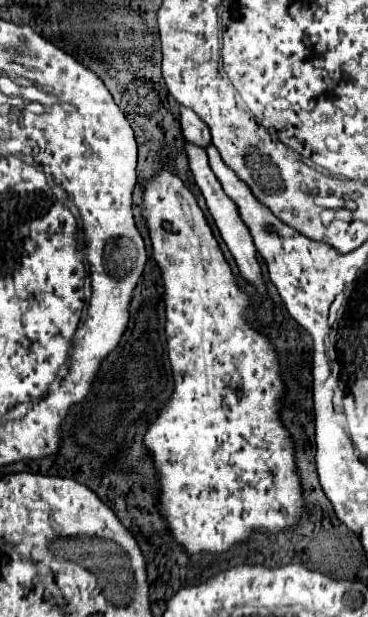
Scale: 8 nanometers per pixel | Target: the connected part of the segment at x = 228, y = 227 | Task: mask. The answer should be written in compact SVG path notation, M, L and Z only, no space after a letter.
M184 141L184 151L186 151L186 155L188 155L190 171L192 171L194 179L196 179L196 185L200 187L200 191L202 191L202 195L204 195L204 199L206 199L208 211L210 211L210 215L214 217L216 227L218 227L218 231L220 231L220 235L222 235L224 243L228 245L230 253L234 255L234 259L236 259L236 263L238 263L238 269L240 269L242 277L244 277L246 281L250 281L252 285L256 285L256 289L258 289L260 293L264 293L264 291L266 291L266 287L264 287L264 283L262 283L260 265L258 265L258 261L256 261L256 247L254 247L252 235L250 235L248 227L240 221L240 215L238 215L236 205L226 197L226 193L222 191L222 187L220 187L220 183L218 183L216 175L214 175L214 173L212 173L212 169L208 167L208 155L206 155L206 151L204 151L202 147L196 147L194 143L188 143L188 141Z

